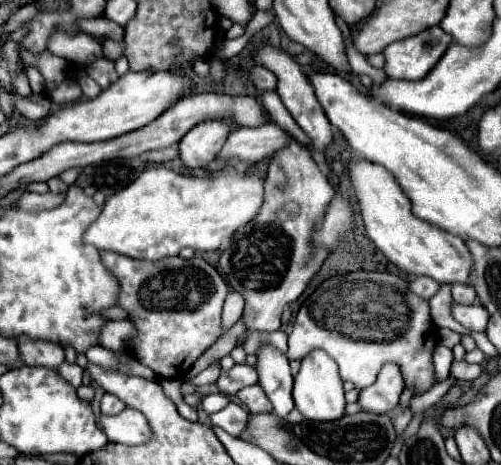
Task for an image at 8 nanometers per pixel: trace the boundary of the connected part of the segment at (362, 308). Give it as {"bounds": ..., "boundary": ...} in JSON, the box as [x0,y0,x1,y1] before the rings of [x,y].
{"bounds":[286,270,438,396],"boundary":[[[356,270],[356,272],[348,272],[348,274],[342,274],[342,276],[334,276],[334,278],[324,280],[324,282],[314,290],[314,294],[308,296],[308,298],[304,300],[304,304],[300,306],[300,310],[298,310],[298,314],[296,314],[296,322],[294,322],[294,326],[292,326],[292,332],[288,334],[288,340],[290,340],[290,342],[288,342],[288,354],[286,354],[286,356],[288,356],[290,360],[294,360],[294,358],[296,358],[296,360],[302,360],[310,350],[322,348],[322,350],[326,350],[326,352],[336,360],[336,364],[338,364],[338,368],[340,368],[340,378],[346,380],[346,382],[352,382],[358,390],[370,386],[370,384],[376,380],[376,376],[378,376],[378,372],[382,370],[382,366],[388,364],[388,362],[394,362],[394,364],[402,370],[404,386],[406,386],[406,388],[412,388],[412,390],[414,390],[414,396],[424,394],[426,390],[430,390],[430,388],[436,384],[432,354],[434,354],[434,348],[436,348],[436,344],[438,344],[438,328],[434,326],[434,322],[432,322],[432,318],[430,318],[428,300],[416,296],[416,294],[408,288],[408,282],[406,282],[402,276],[396,276],[396,274],[390,274],[390,272],[366,272],[366,270]]]}

